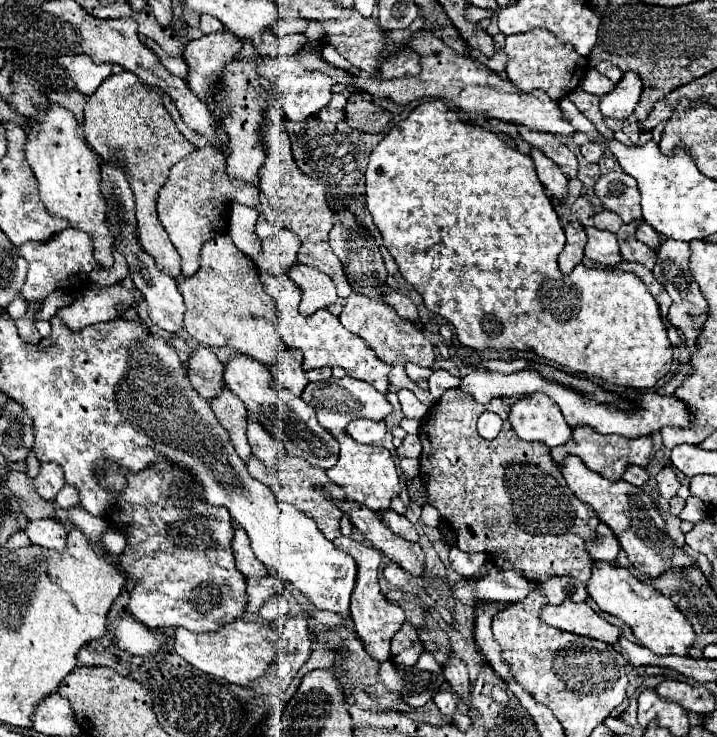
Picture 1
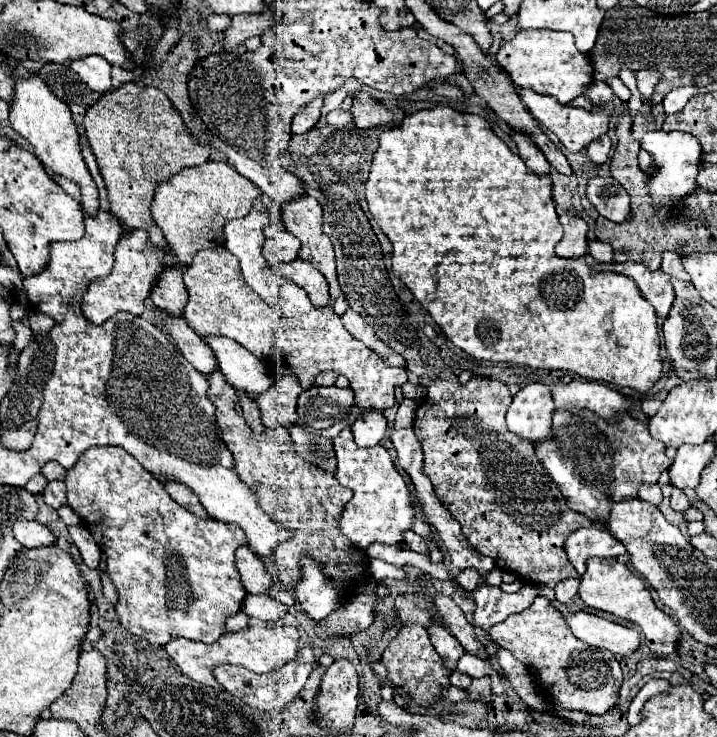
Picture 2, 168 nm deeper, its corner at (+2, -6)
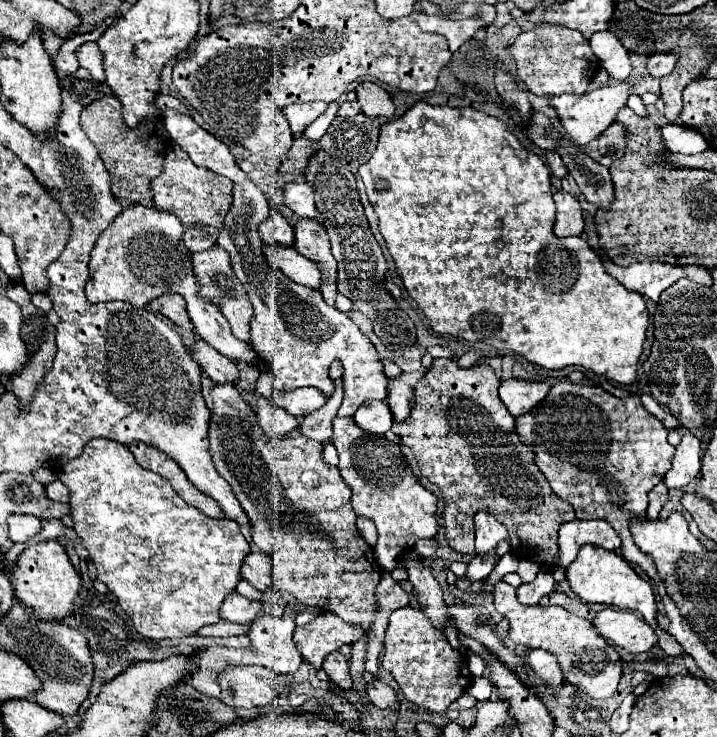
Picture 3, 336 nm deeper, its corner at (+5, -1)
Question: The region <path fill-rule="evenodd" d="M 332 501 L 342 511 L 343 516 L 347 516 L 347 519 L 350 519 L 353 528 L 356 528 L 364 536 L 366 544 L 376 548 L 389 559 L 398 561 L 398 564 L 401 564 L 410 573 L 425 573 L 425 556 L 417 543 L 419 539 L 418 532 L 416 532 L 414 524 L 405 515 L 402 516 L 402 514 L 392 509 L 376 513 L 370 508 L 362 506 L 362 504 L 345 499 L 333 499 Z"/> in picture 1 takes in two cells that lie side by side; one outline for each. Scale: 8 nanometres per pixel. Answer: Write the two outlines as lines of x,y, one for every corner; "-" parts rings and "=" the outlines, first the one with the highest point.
332,500
343,516
347,516
366,541
366,544
376,548
389,559
398,561
402,567
410,573
425,573
425,556
420,545
415,542
408,542
397,536
385,524
383,524
379,513
357,504
350,500
=
387,509
379,513
379,517
381,517
383,524
397,536
401,536
408,542
418,542
418,532
416,532
414,524
405,515
402,516
396,510

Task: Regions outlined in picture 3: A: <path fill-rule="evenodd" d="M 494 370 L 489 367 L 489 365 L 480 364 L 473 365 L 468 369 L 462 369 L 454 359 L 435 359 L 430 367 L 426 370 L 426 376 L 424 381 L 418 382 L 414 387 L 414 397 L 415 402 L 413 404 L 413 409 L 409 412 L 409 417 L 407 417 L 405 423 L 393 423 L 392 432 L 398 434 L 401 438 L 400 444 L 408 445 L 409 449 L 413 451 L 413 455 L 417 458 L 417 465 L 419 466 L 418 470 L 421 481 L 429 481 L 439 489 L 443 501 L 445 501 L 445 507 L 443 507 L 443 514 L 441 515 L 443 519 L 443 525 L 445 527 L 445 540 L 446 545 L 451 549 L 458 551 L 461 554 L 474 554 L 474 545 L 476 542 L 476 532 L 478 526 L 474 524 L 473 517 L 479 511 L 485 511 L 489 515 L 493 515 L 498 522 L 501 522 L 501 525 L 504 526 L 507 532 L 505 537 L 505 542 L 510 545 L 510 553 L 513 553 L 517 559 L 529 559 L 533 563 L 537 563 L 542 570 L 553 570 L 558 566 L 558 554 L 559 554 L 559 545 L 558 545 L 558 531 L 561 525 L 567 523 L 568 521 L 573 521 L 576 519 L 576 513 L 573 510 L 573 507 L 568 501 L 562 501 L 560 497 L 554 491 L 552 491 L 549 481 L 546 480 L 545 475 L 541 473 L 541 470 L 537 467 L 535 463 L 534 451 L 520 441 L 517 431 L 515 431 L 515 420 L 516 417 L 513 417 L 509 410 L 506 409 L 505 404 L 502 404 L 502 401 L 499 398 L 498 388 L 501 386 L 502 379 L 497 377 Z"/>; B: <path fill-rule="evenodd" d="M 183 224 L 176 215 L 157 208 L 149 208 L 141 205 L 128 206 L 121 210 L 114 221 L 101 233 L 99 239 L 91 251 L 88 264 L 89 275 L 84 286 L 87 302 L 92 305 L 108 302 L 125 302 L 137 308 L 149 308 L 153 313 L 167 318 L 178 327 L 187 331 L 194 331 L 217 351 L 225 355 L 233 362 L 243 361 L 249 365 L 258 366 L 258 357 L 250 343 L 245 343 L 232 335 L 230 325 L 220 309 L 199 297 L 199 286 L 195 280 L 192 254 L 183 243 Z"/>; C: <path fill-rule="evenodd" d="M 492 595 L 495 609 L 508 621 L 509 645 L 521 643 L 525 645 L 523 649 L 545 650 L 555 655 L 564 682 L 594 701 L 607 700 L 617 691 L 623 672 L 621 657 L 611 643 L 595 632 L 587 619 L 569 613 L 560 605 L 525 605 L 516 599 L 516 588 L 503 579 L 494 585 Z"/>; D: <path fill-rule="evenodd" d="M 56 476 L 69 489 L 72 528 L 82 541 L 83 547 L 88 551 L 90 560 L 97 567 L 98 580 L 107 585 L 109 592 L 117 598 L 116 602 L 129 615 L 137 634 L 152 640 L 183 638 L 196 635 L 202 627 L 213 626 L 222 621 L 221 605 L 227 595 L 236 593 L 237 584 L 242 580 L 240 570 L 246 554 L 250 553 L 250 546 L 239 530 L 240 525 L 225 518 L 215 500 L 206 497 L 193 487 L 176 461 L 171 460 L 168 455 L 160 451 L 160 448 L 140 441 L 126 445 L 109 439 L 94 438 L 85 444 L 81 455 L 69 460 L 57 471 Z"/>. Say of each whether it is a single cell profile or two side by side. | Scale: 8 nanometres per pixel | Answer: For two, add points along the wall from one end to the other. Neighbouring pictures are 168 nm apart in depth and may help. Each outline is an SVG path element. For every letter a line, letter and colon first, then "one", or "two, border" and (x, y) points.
A: one
B: two, border (147, 306), (151, 300), (166, 291), (179, 293), (184, 298), (194, 330)
C: one
D: two, border (127, 445), (134, 458), (144, 468), (162, 476), (188, 504), (208, 516), (224, 518)

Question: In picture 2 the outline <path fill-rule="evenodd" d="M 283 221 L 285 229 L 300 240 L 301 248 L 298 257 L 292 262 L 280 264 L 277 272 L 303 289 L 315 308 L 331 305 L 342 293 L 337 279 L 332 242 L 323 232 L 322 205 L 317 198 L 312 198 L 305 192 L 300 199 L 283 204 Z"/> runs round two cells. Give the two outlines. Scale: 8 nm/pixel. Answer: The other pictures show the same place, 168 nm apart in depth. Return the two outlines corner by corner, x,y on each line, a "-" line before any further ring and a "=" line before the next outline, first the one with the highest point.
305,192
303,196
300,196
300,199
283,204
283,221
286,226
285,229
300,240
301,248
298,251
298,257
310,262
319,272
322,272
322,275
328,281
331,303
334,303
342,293
337,279
335,253
333,253
332,242
323,232
322,205
318,203
317,198
312,198
312,196
=
296,257
292,262
280,264
277,272
303,289
315,308
331,305
328,281
310,262

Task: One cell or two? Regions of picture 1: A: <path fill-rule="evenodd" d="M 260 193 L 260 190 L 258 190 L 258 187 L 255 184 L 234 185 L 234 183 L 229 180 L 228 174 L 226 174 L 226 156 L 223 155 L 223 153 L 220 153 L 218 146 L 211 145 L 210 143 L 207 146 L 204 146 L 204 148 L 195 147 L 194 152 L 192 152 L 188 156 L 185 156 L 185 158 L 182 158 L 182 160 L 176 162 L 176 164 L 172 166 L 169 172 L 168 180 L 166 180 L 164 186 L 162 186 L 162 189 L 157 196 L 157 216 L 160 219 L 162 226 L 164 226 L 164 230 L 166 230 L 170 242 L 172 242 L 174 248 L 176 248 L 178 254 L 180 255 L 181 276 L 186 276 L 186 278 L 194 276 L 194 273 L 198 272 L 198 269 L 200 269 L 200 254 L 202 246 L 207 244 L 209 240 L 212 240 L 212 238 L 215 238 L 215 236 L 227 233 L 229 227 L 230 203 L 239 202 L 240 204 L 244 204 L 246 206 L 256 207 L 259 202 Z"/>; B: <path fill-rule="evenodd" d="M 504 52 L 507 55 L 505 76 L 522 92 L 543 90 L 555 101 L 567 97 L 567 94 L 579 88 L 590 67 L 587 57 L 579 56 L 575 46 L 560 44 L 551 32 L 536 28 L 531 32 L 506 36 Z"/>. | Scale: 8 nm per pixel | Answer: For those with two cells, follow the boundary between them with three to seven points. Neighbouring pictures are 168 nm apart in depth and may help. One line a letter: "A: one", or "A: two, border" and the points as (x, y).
A: one
B: one

